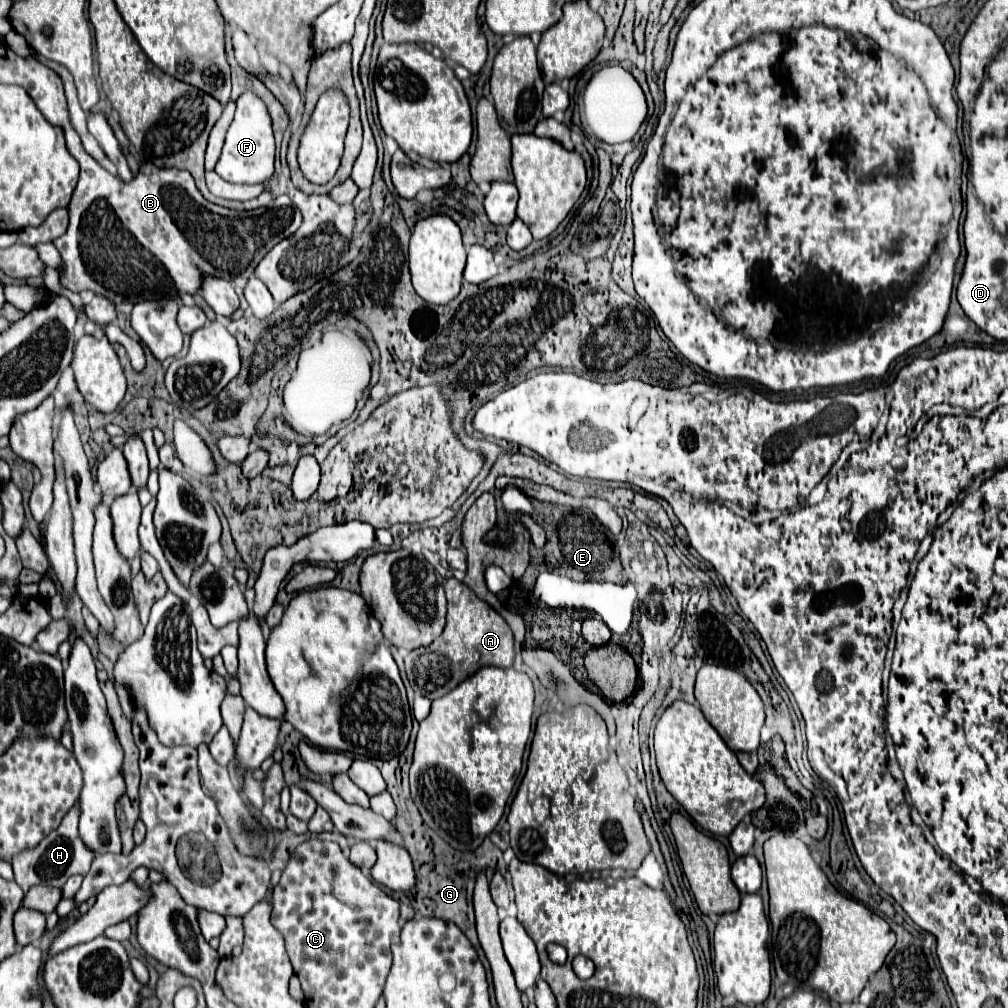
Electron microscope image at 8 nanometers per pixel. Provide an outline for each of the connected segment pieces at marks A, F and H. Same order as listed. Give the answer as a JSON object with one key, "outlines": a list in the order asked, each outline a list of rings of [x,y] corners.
{"outlines":[[[[448,578],[444,590],[448,598],[448,620],[444,632],[428,648],[416,648],[404,658],[412,690],[430,700],[448,694],[482,666],[510,668],[514,662],[514,636],[506,620],[456,578]]],[[[244,92],[236,100],[236,116],[228,128],[226,144],[222,148],[222,156],[216,164],[216,172],[228,180],[238,184],[256,184],[268,182],[274,172],[274,134],[272,134],[272,118],[262,98],[254,92]]],[[[78,804],[64,816],[58,830],[48,834],[34,850],[26,850],[12,858],[14,866],[14,882],[28,892],[34,884],[66,884],[66,880],[72,874],[86,874],[90,870],[90,864],[94,860],[94,854],[82,844],[78,836]]]]}

